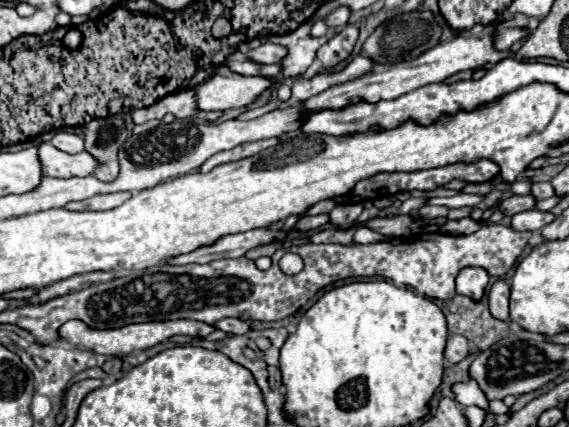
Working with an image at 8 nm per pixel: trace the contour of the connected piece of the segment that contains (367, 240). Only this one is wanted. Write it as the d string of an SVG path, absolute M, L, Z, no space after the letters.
M359 226L354 234L354 241L359 244L371 244L382 240L382 235L364 226Z

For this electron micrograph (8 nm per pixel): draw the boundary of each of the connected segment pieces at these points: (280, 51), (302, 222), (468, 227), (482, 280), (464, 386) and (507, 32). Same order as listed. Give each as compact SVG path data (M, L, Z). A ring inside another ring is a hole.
M264 42L258 48L246 50L244 56L248 60L252 60L252 62L258 62L258 64L276 64L276 62L282 62L284 60L286 48L282 48L278 44L272 44L272 42Z
M318 214L318 216L300 218L300 220L296 222L296 228L298 228L300 232L312 232L312 230L318 230L322 224L326 224L328 218L330 218L328 214Z
M462 218L462 220L448 220L442 230L446 234L472 234L480 228L482 224L480 222L474 222L472 218Z
M464 268L456 278L456 292L472 300L482 300L490 276L484 268Z
M464 380L464 382L456 382L452 384L452 392L458 402L466 406L480 406L484 410L488 410L488 398L484 396L484 392L480 392L480 386L476 384L476 380Z
M500 28L496 36L492 36L492 44L496 50L508 50L514 42L524 40L530 32L524 28Z

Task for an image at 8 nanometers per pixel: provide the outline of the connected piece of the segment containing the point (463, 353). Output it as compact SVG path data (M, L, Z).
M448 336L446 348L444 348L444 358L452 364L464 360L470 354L470 344L464 336Z

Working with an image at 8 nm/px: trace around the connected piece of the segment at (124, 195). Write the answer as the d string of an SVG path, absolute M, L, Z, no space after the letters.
M114 192L114 194L102 194L102 196L92 196L82 202L70 202L66 204L68 210L110 210L120 206L124 200L128 200L128 192Z

